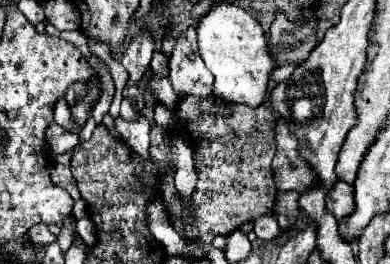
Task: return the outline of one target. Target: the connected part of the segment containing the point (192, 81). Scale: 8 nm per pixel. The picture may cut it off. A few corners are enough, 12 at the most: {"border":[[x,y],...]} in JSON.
{"border":[[194,28],[178,38],[168,68],[178,96],[212,96],[212,72]]}

